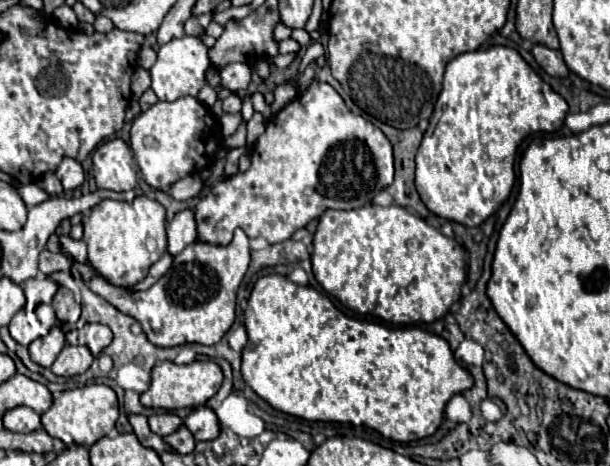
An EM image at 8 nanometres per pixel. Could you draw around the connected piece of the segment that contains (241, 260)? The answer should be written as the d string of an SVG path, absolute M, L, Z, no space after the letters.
M240 228L234 232L234 240L228 246L194 242L174 258L172 268L146 292L144 290L132 292L108 284L88 262L78 264L76 260L72 260L72 264L78 268L88 288L102 296L120 312L132 316L142 326L146 338L154 346L174 348L194 342L212 346L228 332L228 328L234 322L236 290L250 264L250 248L248 236Z

